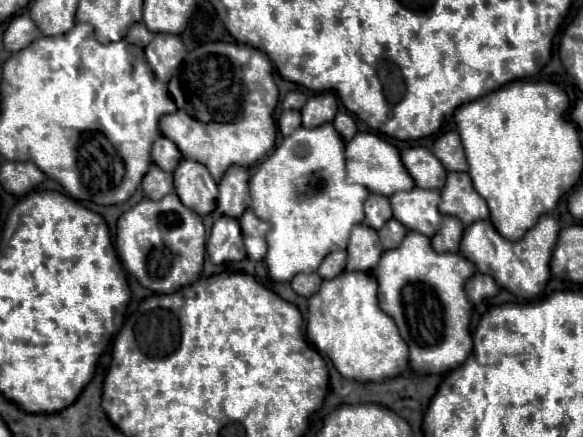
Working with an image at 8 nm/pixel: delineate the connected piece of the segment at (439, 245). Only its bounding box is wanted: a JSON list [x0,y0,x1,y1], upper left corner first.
[431,215,463,253]

